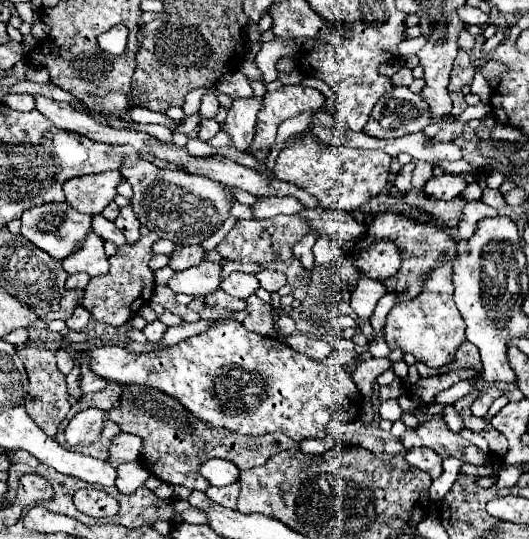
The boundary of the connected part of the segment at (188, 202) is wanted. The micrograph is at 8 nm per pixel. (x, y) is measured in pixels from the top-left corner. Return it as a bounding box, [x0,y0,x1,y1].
[114,145,236,245]

